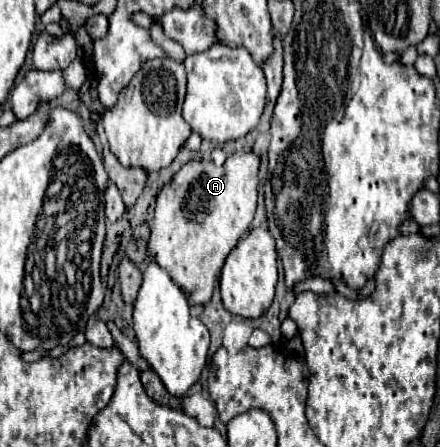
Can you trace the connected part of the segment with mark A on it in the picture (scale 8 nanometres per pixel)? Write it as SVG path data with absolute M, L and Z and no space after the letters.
M254 151L234 153L222 166L192 159L158 193L148 251L194 305L210 301L224 259L254 219L260 163Z

